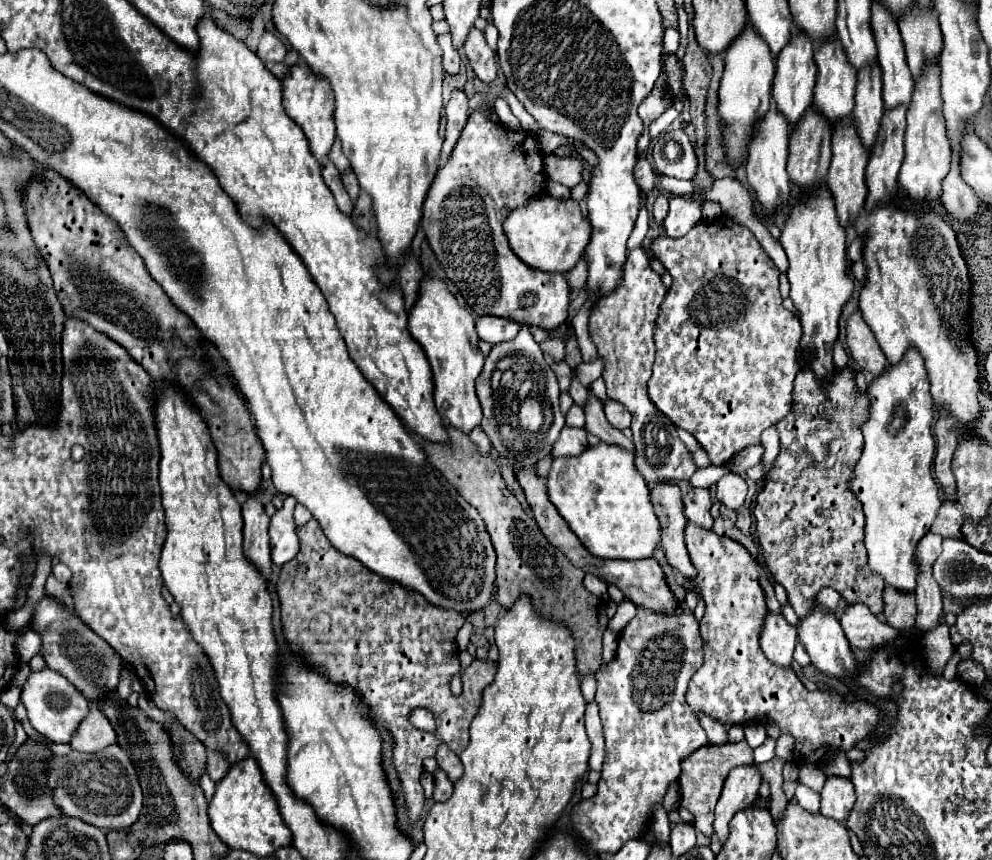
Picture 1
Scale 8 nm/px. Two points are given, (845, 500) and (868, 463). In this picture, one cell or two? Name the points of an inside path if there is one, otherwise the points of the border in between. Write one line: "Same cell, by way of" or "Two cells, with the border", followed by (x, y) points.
Two cells, with the border (862, 425), (860, 425), (860, 429), (864, 438), (863, 451), (855, 464), (847, 484), (849, 490), (855, 495), (863, 509), (865, 517), (864, 535)

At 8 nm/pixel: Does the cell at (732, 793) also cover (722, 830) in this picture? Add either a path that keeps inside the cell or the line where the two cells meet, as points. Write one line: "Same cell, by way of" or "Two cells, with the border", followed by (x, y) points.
Same cell, by way of (727, 812)

